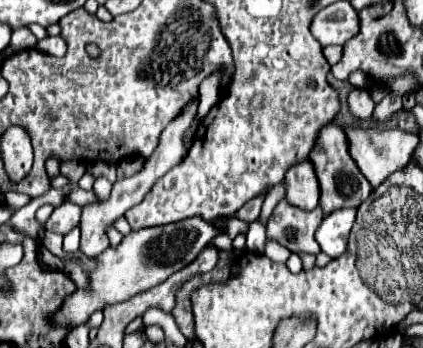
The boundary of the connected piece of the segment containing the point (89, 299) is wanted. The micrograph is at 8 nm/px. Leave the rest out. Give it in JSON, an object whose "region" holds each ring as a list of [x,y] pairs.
{"region":[[[200,215],[170,225],[132,231],[122,239],[118,247],[108,247],[96,259],[96,265],[90,273],[90,291],[78,289],[76,295],[70,295],[70,299],[66,299],[66,303],[58,309],[56,323],[78,327],[84,321],[88,321],[88,317],[96,309],[104,309],[104,305],[110,303],[122,303],[132,295],[136,295],[138,291],[146,291],[146,287],[154,287],[166,281],[174,271],[180,271],[182,267],[186,267],[186,263],[194,261],[198,253],[218,235],[220,227],[202,219]]]}

